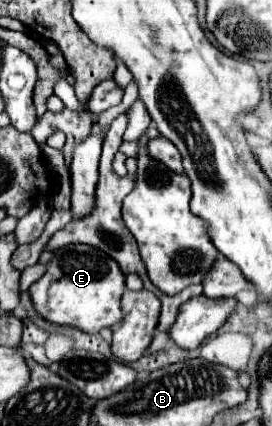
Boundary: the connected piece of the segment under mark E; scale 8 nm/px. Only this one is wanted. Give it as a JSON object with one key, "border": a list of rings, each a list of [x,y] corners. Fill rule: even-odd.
{"border":[[[65,245],[53,253],[43,277],[29,287],[29,297],[41,319],[55,325],[75,327],[83,333],[99,333],[103,327],[113,327],[117,321],[123,319],[119,305],[123,291],[125,291],[125,275],[109,255],[89,245]]]}

